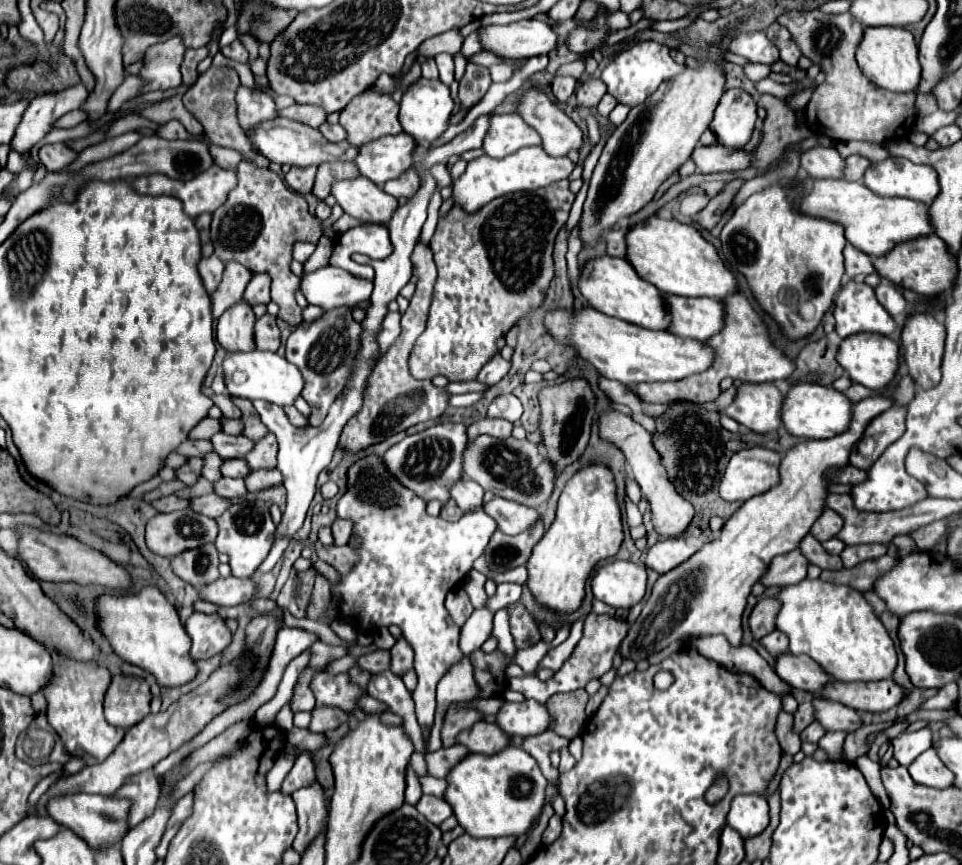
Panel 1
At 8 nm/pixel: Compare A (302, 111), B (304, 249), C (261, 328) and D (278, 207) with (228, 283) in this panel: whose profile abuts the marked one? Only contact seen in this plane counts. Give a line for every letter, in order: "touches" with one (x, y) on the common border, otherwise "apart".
A: apart
B: apart
C: apart
D: touches (240, 263)

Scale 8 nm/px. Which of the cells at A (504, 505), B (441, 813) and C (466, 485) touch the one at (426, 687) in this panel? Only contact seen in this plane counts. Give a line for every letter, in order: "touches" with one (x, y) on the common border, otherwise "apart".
A: touches (492, 518)
B: apart
C: touches (473, 510)

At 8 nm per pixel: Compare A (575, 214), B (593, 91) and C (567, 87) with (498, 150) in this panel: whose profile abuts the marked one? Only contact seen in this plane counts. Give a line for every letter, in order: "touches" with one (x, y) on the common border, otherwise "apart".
A: apart
B: apart
C: apart

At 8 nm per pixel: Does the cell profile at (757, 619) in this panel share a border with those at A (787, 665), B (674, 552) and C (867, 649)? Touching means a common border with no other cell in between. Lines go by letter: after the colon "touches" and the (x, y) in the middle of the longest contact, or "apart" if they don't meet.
A: apart
B: apart
C: touches (778, 610)

